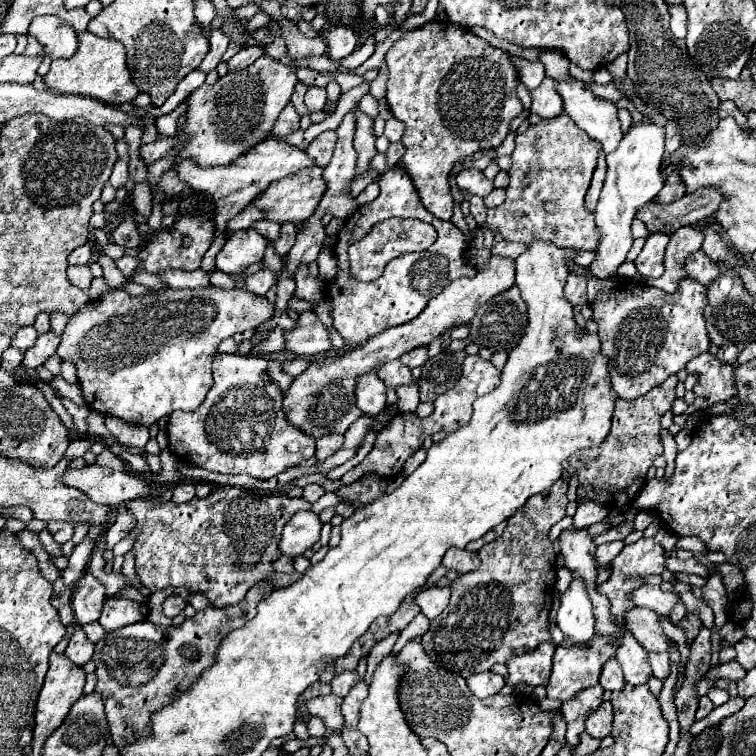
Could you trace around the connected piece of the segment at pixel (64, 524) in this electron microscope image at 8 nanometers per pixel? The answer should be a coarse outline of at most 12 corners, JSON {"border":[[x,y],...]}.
{"border":[[48,521],[46,527],[56,543],[74,535],[68,521]]}

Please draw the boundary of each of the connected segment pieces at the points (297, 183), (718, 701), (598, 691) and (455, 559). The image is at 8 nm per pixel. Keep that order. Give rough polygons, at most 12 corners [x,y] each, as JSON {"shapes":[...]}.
{"shapes":[[[322,169],[274,181],[252,205],[298,225],[314,213]],[[715,686],[707,696],[719,707],[729,700],[728,692]],[[582,689],[562,703],[566,741],[578,745],[584,719],[598,709],[604,689]],[[448,549],[442,565],[458,573],[474,571],[480,565],[476,553]]]}

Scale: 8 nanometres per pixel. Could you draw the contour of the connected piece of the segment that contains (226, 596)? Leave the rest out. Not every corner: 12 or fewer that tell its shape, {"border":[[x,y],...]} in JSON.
{"border":[[216,487],[126,501],[136,573],[242,601],[310,503]]}

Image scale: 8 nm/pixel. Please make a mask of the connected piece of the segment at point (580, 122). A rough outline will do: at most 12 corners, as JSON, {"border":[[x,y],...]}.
{"border":[[578,79],[560,81],[564,111],[602,151],[624,133],[618,107]]}

